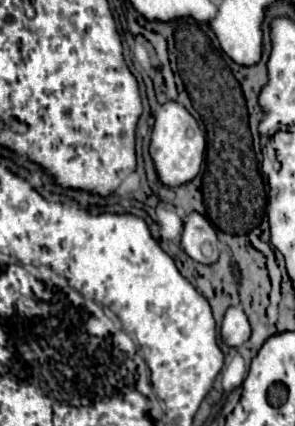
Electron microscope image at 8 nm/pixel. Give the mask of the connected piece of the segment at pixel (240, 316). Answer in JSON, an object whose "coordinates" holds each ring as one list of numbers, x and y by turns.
{"coordinates":[[230,307,220,328,222,341,230,347,240,347,250,337,250,325,242,307]]}

